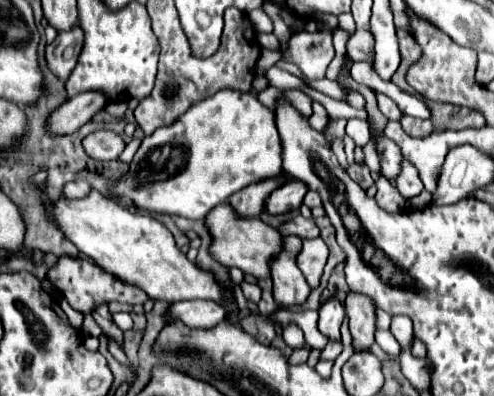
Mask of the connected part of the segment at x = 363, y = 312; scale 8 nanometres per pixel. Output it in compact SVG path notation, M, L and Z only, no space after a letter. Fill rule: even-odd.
M349 293L345 301L345 309L349 315L349 331L353 337L353 349L369 351L375 343L375 305L367 295Z

